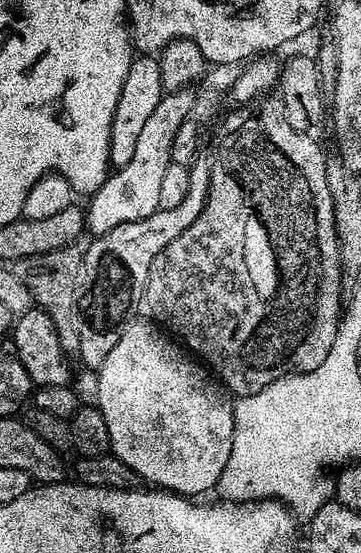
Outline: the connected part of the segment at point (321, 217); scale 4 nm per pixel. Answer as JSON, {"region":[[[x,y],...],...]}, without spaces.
{"region":[[[257,100],[244,108],[233,108],[237,110],[226,116],[225,123],[221,126],[221,135],[217,138],[217,151],[214,152],[213,158],[211,157],[209,199],[205,202],[199,220],[195,220],[195,224],[191,224],[191,228],[187,228],[183,236],[175,236],[175,240],[171,240],[171,244],[167,244],[167,248],[163,248],[159,256],[155,256],[155,264],[151,264],[151,272],[147,276],[143,299],[144,309],[149,309],[153,313],[152,321],[164,327],[174,339],[184,343],[216,375],[230,395],[237,398],[246,398],[255,392],[263,392],[267,384],[289,374],[306,374],[319,368],[319,364],[327,360],[327,352],[331,352],[335,344],[337,324],[341,321],[343,313],[340,244],[337,242],[335,212],[327,186],[327,154],[321,151],[316,137],[295,132],[295,128],[287,124],[285,111],[280,105],[272,106],[265,101],[269,100]]]}

